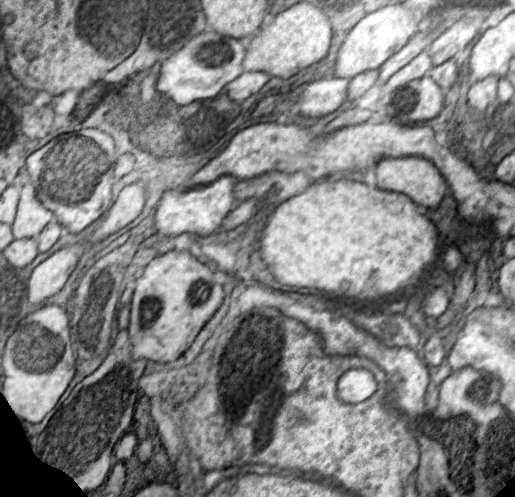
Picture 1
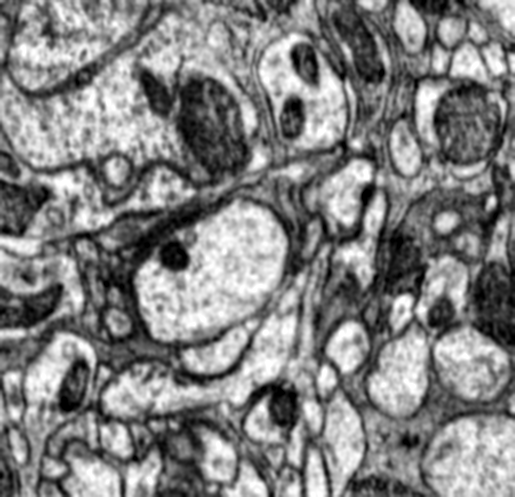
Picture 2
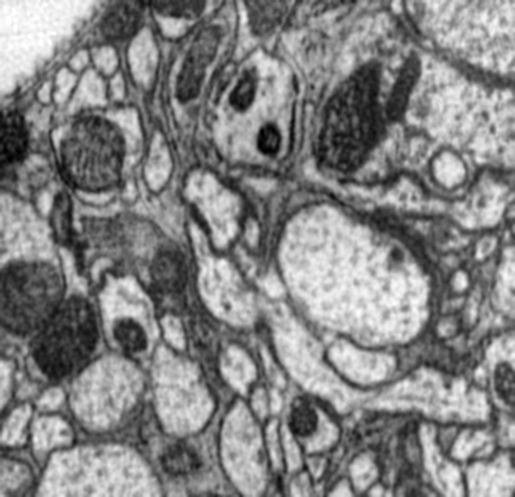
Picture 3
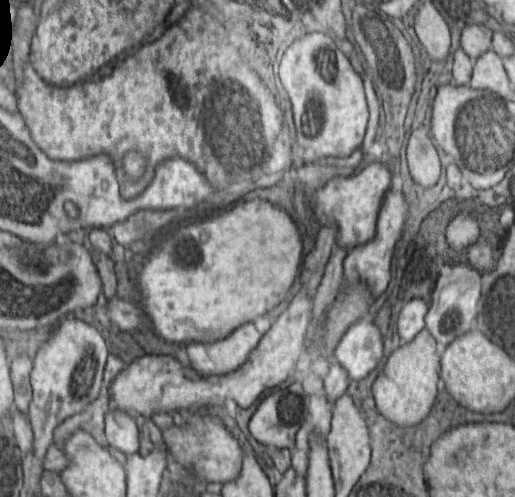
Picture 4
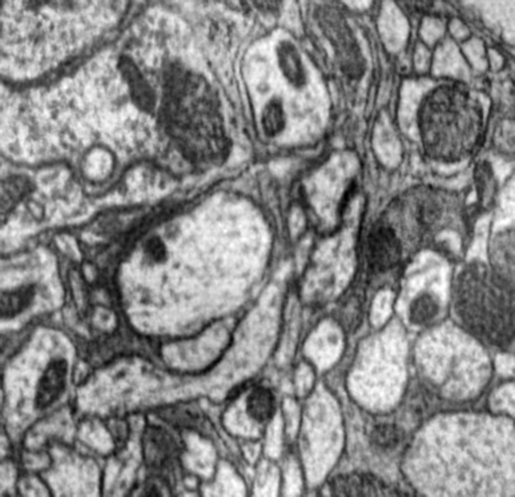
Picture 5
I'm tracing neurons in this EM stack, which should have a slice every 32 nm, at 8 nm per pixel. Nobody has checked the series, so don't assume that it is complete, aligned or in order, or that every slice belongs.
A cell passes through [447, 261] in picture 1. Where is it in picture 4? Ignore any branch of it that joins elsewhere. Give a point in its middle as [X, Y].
[124, 315]

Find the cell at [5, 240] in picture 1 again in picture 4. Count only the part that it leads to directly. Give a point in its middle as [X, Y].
[502, 45]

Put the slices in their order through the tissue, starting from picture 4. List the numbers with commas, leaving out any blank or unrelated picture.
4, 2, 5, 3, 1

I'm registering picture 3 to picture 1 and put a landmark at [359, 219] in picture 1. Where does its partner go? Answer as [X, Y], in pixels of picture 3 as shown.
[345, 299]

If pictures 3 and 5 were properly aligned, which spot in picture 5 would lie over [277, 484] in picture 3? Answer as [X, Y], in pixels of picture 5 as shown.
[290, 466]

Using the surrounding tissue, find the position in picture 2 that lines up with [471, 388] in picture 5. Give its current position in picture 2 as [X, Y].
[492, 390]

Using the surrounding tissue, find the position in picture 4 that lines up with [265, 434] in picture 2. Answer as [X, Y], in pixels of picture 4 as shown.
[271, 435]

